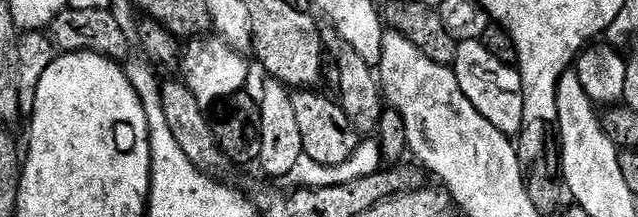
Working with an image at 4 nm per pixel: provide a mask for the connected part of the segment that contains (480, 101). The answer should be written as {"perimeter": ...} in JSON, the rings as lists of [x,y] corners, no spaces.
{"perimeter":[[[482,39],[465,41],[456,47],[453,71],[465,98],[473,102],[475,109],[506,136],[518,137],[523,125],[523,87],[518,71],[493,58],[493,54],[485,50]]]}

